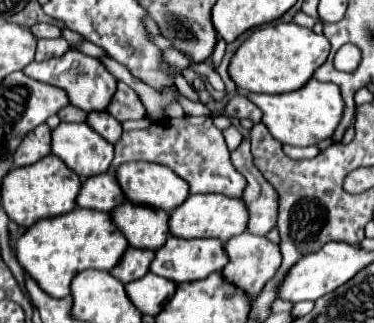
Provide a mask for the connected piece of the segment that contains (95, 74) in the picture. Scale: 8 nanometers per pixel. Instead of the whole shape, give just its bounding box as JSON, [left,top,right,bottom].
[23,50,117,122]

